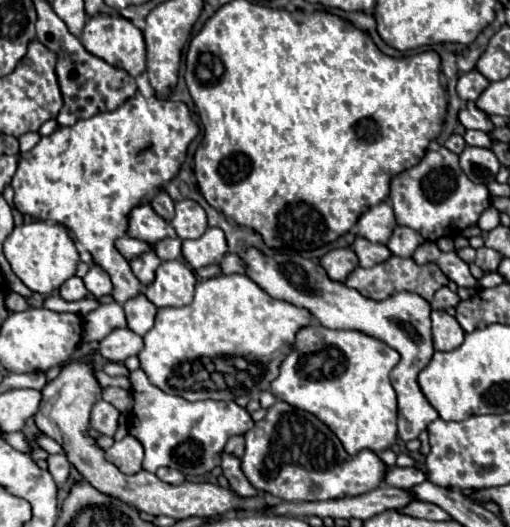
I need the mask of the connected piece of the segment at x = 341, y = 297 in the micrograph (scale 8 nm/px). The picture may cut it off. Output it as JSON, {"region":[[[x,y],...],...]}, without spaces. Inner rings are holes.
{"region":[[[249,248],[243,256],[245,264],[249,266],[247,276],[259,284],[269,296],[277,300],[285,300],[297,308],[305,308],[315,316],[325,328],[347,328],[359,330],[367,336],[373,336],[391,348],[395,348],[401,356],[399,364],[391,370],[391,384],[397,392],[399,414],[397,414],[397,428],[401,440],[415,440],[425,430],[425,426],[439,418],[437,410],[429,404],[425,394],[417,384],[419,372],[431,362],[435,348],[431,338],[431,320],[429,312],[431,306],[419,294],[413,292],[399,292],[385,300],[371,300],[361,296],[357,290],[345,286],[343,282],[333,282],[325,274],[321,264],[315,264],[307,258],[293,256],[293,254],[275,254],[265,256],[255,248]]]}

